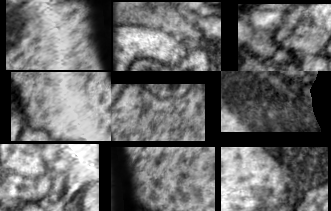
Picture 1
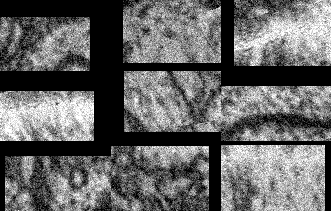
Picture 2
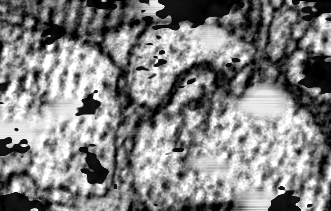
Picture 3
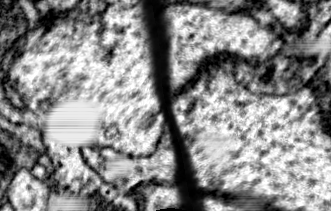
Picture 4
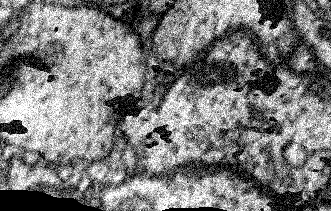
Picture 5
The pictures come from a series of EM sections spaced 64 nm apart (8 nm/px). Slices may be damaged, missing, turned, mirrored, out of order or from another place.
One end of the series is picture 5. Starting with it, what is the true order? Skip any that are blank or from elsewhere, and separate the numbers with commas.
5, 2, 3, 4, 1

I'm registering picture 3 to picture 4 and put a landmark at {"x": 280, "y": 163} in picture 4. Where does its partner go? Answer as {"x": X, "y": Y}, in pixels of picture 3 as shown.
{"x": 265, "y": 171}

